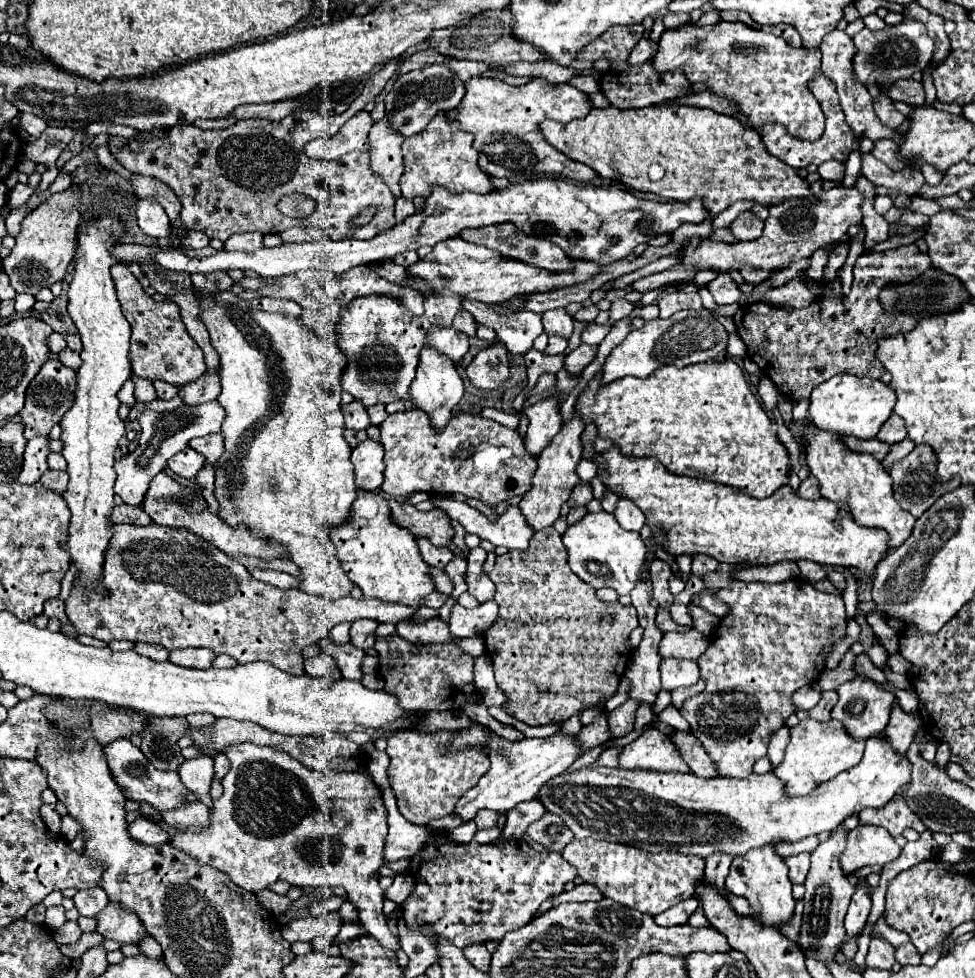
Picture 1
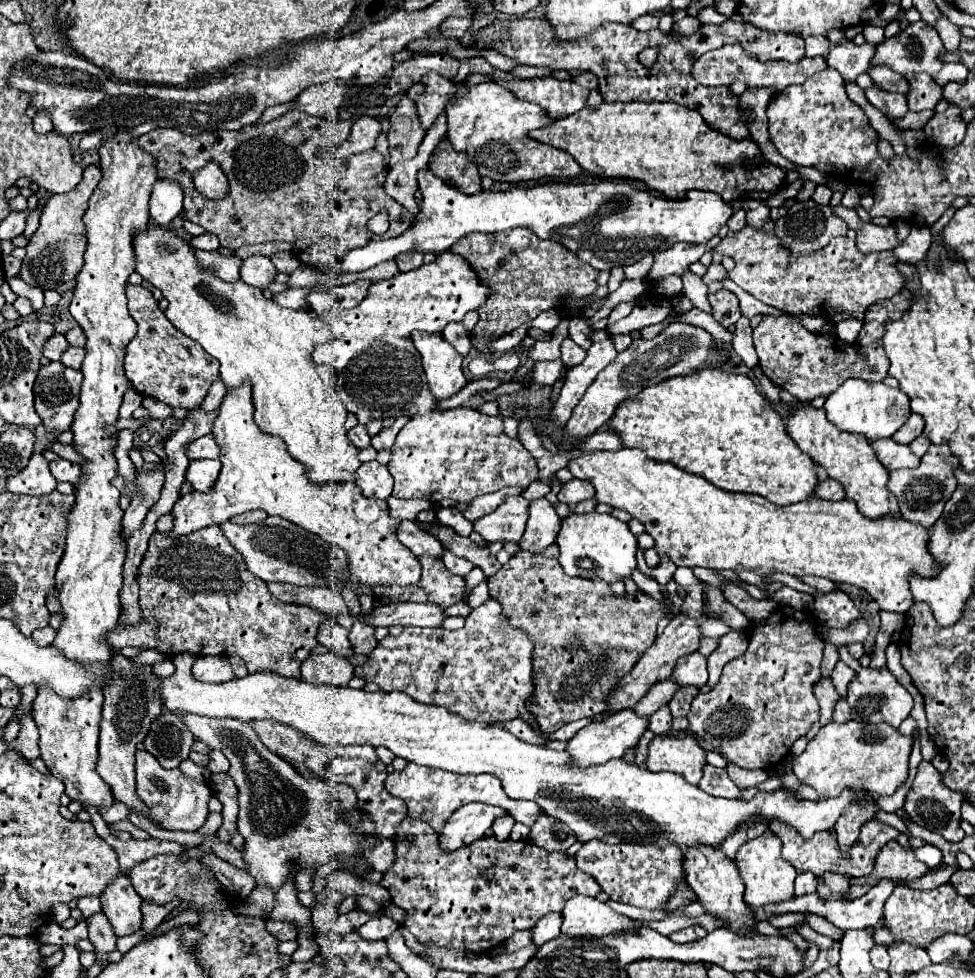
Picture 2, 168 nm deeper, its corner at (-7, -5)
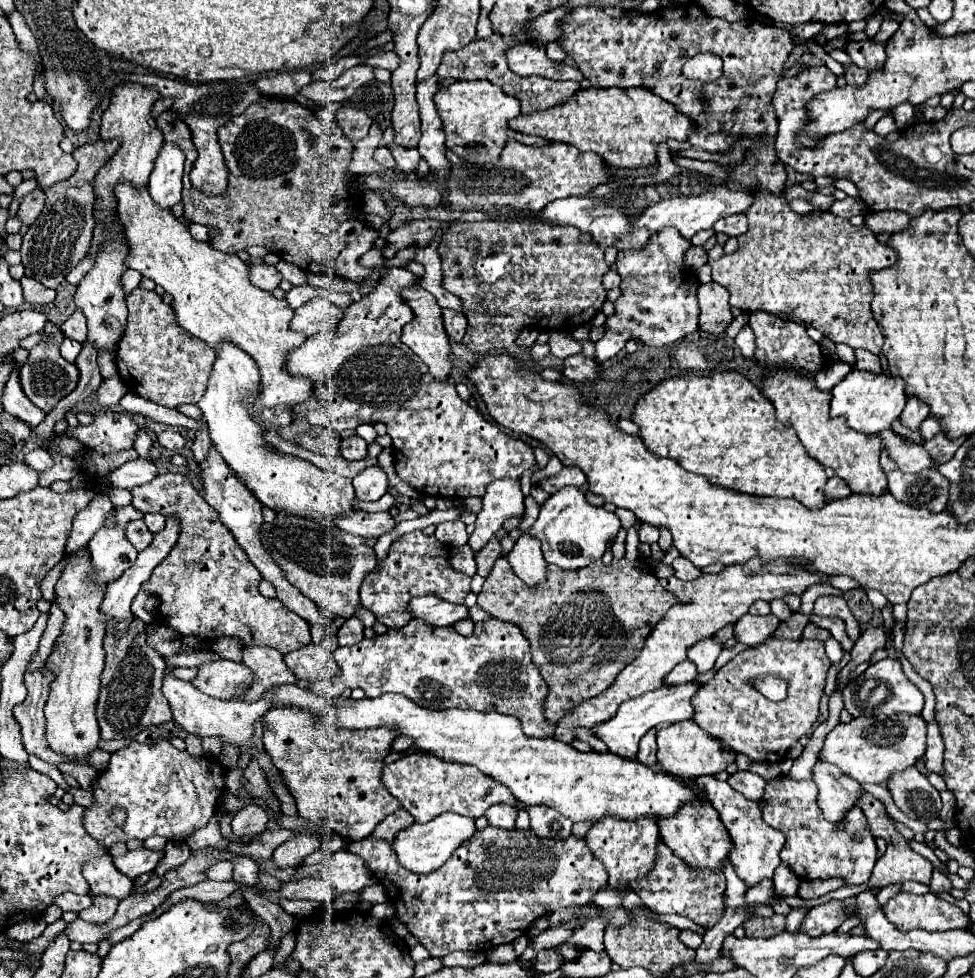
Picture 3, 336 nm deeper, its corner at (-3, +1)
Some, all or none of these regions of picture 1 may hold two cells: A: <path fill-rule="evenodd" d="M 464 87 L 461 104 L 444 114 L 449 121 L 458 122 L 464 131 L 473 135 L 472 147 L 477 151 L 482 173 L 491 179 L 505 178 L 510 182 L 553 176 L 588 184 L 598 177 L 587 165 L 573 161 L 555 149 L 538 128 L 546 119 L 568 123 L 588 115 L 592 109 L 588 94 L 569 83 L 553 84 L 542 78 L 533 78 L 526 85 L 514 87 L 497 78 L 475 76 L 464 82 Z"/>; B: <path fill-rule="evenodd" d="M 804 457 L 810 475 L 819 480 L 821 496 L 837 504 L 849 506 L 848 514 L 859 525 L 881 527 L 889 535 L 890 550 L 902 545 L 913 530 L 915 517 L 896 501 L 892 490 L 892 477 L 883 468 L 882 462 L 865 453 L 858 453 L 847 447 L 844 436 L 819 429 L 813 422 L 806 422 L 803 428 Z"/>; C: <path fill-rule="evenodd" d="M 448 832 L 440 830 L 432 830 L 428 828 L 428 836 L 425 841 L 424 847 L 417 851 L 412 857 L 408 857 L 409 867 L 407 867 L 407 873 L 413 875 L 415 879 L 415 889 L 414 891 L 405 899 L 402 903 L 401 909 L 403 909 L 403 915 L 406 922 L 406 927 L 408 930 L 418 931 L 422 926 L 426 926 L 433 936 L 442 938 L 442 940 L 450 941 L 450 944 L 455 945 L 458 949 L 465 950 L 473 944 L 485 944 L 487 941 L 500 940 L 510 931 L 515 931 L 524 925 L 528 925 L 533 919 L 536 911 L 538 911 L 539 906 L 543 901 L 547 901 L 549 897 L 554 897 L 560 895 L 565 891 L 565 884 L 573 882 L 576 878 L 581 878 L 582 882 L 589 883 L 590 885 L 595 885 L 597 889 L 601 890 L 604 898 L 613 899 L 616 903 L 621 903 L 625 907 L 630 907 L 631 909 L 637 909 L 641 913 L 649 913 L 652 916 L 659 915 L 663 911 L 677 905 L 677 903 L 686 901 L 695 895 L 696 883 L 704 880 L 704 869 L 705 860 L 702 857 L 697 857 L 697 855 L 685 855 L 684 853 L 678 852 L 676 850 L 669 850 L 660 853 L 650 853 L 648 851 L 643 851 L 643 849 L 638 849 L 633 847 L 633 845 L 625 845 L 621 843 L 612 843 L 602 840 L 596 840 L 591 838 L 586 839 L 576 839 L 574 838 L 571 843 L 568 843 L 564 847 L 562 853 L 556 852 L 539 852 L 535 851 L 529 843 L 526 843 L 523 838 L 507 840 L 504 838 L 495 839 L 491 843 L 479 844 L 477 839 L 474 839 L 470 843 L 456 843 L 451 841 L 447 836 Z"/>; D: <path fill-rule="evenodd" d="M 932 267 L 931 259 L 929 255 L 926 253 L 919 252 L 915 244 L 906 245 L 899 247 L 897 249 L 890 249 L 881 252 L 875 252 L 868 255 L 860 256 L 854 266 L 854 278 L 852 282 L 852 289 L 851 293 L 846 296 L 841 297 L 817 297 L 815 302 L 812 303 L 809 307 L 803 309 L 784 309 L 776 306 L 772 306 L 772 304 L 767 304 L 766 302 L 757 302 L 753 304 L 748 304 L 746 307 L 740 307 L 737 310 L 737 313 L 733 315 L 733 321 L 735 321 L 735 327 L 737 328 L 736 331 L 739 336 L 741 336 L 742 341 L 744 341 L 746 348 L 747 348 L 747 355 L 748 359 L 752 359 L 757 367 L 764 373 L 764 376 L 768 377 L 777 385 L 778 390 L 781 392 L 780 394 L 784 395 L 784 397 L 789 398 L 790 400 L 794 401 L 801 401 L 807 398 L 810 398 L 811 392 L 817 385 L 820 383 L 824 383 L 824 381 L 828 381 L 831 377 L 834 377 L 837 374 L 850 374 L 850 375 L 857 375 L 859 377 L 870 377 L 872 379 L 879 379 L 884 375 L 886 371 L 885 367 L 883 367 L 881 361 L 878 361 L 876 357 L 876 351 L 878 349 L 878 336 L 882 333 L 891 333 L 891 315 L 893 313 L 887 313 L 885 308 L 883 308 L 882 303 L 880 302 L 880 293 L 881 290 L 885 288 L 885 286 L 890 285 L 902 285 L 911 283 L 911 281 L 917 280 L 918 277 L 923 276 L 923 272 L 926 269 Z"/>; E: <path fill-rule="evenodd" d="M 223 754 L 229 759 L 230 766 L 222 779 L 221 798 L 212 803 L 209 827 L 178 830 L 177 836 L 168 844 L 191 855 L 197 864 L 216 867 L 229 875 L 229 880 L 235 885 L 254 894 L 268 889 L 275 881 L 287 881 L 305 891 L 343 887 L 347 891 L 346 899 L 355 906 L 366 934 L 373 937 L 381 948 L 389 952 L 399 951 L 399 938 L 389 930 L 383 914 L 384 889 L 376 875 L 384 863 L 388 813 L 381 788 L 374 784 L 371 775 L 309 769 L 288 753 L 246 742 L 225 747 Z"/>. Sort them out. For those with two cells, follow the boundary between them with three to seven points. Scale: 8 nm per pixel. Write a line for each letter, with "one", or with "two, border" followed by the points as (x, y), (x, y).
A: one
B: one
C: two, border (561, 853), (576, 869), (578, 877)
D: one
E: one

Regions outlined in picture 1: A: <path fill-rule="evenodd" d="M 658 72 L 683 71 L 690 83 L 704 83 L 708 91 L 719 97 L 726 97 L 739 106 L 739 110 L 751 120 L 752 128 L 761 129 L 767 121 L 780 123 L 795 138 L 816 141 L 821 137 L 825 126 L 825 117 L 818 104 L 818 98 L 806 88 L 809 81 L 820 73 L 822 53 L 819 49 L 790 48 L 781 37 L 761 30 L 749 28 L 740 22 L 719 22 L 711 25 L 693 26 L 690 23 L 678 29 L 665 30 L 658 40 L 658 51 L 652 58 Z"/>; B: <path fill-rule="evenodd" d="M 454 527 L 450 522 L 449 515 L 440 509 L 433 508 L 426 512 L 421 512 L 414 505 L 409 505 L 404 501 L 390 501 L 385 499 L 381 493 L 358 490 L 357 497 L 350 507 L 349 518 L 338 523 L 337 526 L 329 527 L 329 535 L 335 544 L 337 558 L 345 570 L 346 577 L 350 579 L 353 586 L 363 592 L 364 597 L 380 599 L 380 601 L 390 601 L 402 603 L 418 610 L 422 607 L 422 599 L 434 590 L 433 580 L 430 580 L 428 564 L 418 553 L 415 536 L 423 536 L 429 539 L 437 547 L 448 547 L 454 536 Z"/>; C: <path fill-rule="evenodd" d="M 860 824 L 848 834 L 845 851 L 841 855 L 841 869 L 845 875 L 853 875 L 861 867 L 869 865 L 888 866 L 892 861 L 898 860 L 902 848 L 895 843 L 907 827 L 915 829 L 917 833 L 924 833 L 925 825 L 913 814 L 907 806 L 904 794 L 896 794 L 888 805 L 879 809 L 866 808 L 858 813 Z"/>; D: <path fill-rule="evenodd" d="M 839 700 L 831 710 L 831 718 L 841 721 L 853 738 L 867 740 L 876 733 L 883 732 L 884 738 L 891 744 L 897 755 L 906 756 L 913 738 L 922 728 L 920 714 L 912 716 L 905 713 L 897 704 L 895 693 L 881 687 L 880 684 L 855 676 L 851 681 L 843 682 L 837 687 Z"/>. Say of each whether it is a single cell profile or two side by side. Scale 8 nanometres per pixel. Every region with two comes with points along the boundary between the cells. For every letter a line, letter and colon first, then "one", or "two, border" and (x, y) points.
A: one
B: two, border (388, 501), (387, 504), (391, 510), (391, 517), (414, 536)
C: two, border (860, 824), (881, 826), (895, 838)
D: two, border (896, 702), (892, 706), (889, 720), (883, 731)

